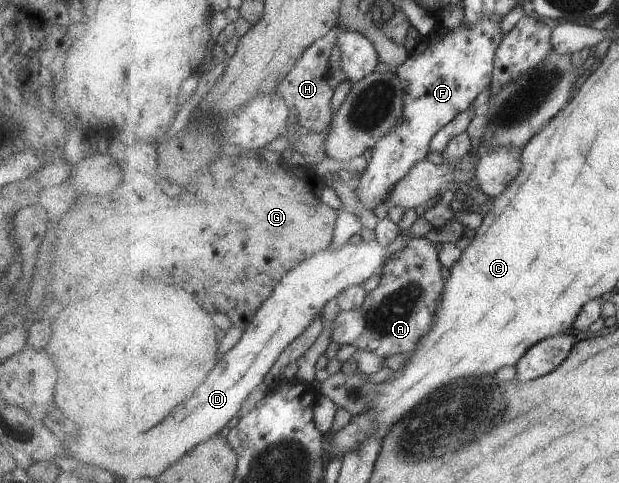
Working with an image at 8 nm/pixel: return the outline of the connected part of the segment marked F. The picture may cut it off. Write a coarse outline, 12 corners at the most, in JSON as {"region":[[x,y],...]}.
{"region":[[465,22],[397,70],[403,120],[354,183],[375,212],[492,86],[501,22]]}

